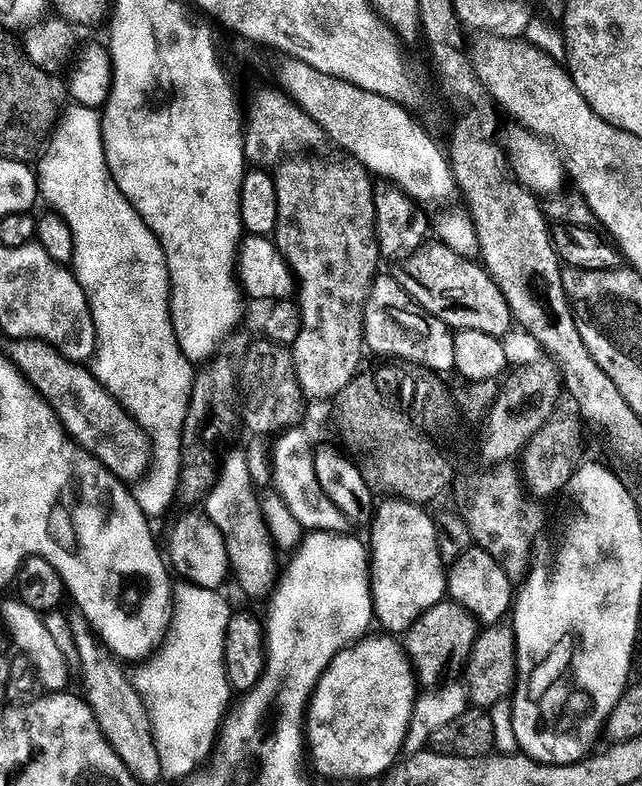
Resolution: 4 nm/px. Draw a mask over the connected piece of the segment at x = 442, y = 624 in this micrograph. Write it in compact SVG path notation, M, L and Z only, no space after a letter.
M445 600L426 610L426 614L412 624L402 640L402 647L408 653L408 661L412 664L417 681L428 690L436 690L455 681L459 677L456 675L459 672L461 675L467 669L481 631L481 622L456 601Z

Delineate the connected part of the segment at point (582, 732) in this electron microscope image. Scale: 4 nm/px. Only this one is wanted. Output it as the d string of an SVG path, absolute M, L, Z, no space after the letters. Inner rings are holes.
M572 682L572 692L564 694L568 698L564 698L566 702L562 704L562 708L550 708L548 714L538 714L540 720L534 724L532 730L522 730L524 724L514 722L514 732L517 734L517 742L519 751L525 756L530 756L540 764L579 764L593 751L592 747L596 744L596 739L601 739L602 733L605 731L607 718L596 718L596 686L582 686L582 684L574 684ZM578 686L580 686L580 694L578 694ZM586 688L590 688L586 692ZM578 696L580 704L578 704Z

